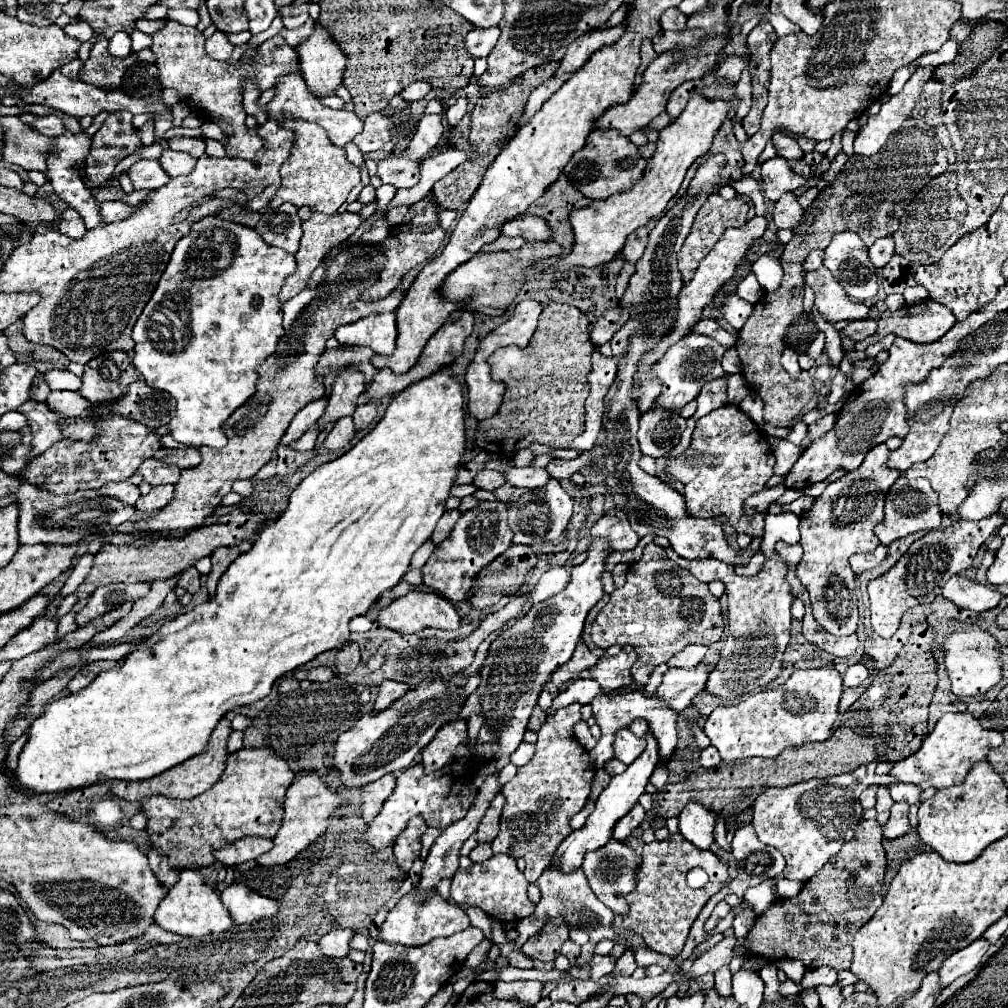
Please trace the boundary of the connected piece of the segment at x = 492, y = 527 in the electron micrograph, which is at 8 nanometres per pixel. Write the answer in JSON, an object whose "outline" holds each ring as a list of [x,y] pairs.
{"outline":[[[478,501],[474,509],[462,513],[450,535],[436,545],[422,567],[422,583],[446,599],[462,603],[472,589],[472,577],[512,545],[512,531],[506,519],[506,503],[502,501]]]}

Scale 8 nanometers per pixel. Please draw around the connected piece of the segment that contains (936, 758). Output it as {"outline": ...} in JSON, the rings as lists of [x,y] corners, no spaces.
{"outline":[[[944,713],[924,739],[922,747],[910,757],[894,763],[892,775],[902,783],[918,785],[920,789],[954,787],[956,783],[964,783],[964,775],[968,775],[974,763],[984,761],[988,753],[1002,743],[1004,735],[996,729],[984,729],[976,717],[968,713]]]}

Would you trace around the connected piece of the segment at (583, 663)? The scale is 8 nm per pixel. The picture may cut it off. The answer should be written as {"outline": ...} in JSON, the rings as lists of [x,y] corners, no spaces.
{"outline":[[[580,641],[580,643],[576,645],[576,651],[574,651],[572,659],[570,659],[566,665],[562,665],[562,667],[558,667],[558,669],[554,671],[550,681],[552,681],[556,687],[562,687],[562,685],[566,685],[568,681],[576,679],[582,671],[592,669],[596,663],[598,663],[598,657],[592,655],[592,653],[588,651],[588,647]]]}

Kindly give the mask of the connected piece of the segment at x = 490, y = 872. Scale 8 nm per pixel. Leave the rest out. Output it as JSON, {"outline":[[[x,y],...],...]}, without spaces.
{"outline":[[[494,855],[484,863],[474,863],[470,869],[458,869],[452,877],[450,897],[458,905],[476,905],[484,909],[500,923],[518,923],[520,919],[534,913],[534,903],[528,899],[526,887],[528,881],[524,879],[524,873],[516,867],[514,857]]]}

